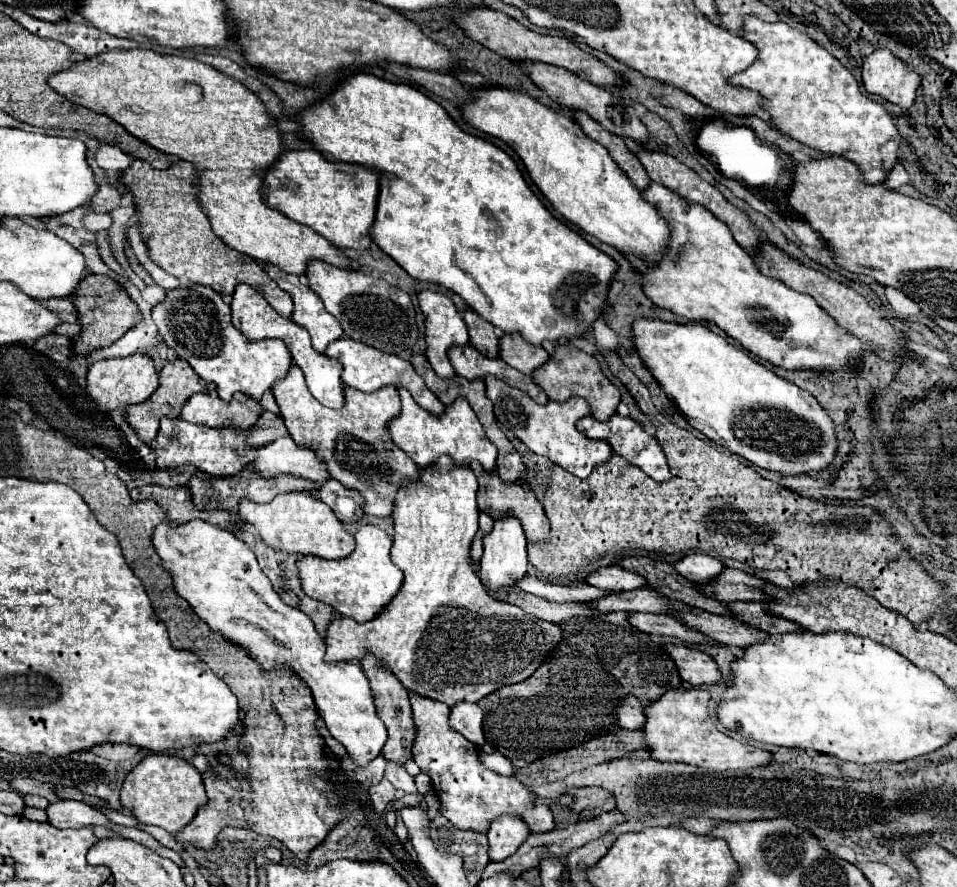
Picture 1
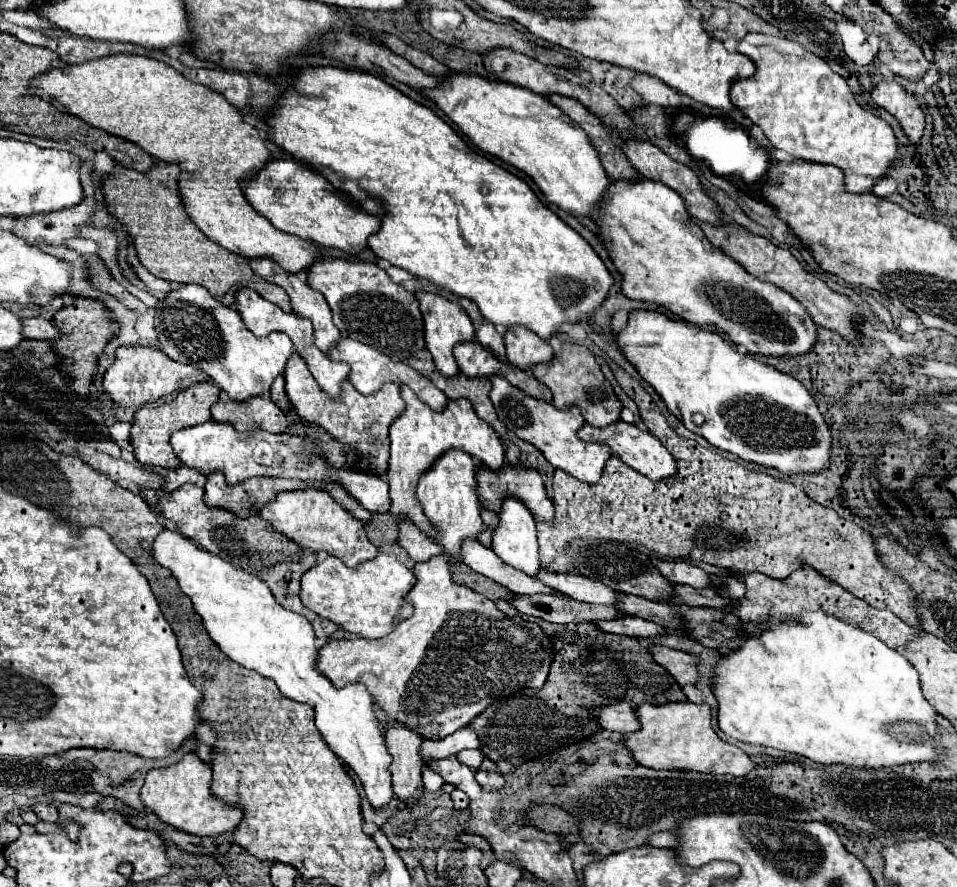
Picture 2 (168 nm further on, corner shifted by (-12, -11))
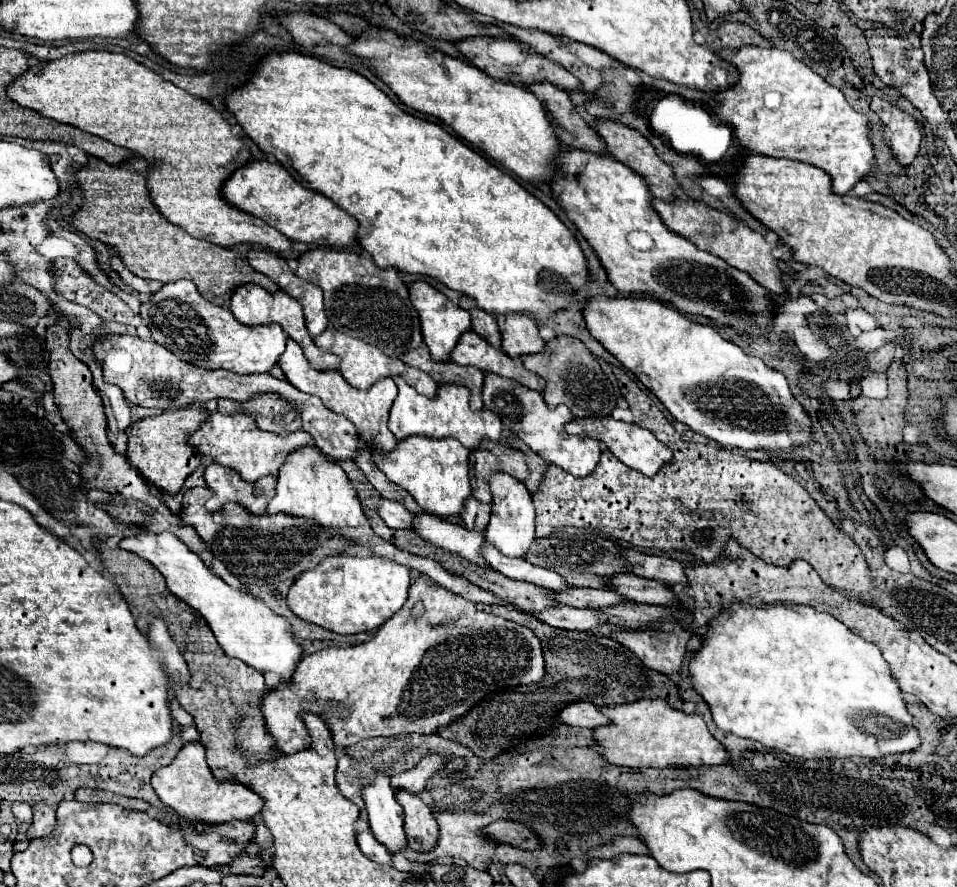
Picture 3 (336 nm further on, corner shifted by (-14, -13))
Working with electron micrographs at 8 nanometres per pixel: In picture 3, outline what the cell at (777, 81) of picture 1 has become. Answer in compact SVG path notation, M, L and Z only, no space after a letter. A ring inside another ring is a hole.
M775 47L721 49L717 55L739 67L739 83L715 95L719 101L715 115L733 129L745 149L823 169L831 177L831 191L835 195L849 193L871 171L875 159L867 137L867 117L851 109L837 87L829 85L805 63L793 59L791 53Z

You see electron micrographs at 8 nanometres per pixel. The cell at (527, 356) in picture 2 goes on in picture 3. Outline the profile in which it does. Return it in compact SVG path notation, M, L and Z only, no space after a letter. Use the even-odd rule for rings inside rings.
M499 315L497 325L503 337L503 351L517 359L527 353L545 349L545 341L539 337L537 323L527 315Z

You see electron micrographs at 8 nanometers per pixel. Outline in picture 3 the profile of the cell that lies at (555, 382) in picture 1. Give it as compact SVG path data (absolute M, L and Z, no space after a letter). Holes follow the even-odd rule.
M559 335L545 343L545 349L535 355L523 355L523 365L531 369L533 373L541 375L545 379L543 389L543 401L549 409L555 409L557 405L567 405L575 417L607 417L615 409L615 395L613 385L601 371L597 359L591 355L591 351L575 337Z

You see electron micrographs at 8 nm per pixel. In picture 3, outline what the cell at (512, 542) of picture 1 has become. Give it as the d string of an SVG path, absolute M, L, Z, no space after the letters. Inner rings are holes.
M493 473L489 485L493 503L491 503L491 521L487 525L485 537L491 545L499 547L503 555L523 557L535 539L535 507L531 501L531 493L519 479L511 477L509 473Z

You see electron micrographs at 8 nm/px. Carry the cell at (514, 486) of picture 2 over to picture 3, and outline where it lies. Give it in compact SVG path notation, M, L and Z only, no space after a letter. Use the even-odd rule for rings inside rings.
M489 439L481 441L481 445L475 451L471 451L471 459L475 461L473 469L475 469L475 481L477 481L473 497L477 497L483 503L491 503L489 475L493 475L495 471L505 471L519 481L525 481L529 475L525 455L521 451Z

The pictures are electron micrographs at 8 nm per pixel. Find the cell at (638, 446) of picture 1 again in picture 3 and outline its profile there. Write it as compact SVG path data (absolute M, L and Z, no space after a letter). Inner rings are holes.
M587 417L587 419L573 419L571 423L567 423L565 431L569 435L579 435L579 437L591 437L591 439L597 439L597 441L603 441L607 445L607 449L621 461L625 463L627 467L635 469L635 471L641 471L643 475L647 477L653 477L663 465L667 465L673 457L671 449L657 441L655 435L635 423L625 423L625 421L615 421L613 417Z

